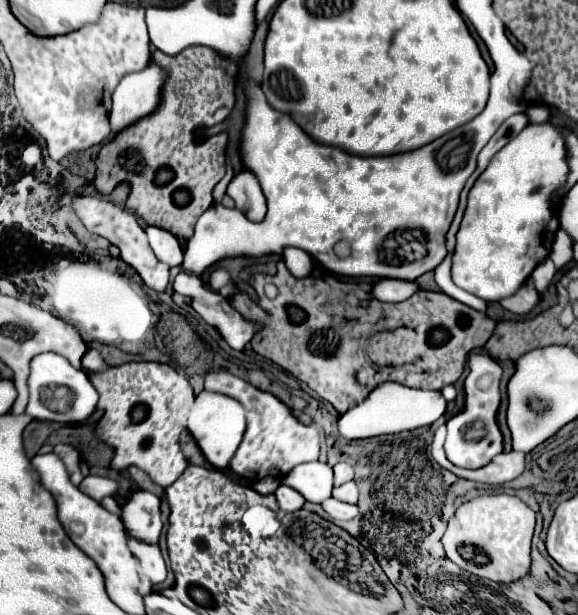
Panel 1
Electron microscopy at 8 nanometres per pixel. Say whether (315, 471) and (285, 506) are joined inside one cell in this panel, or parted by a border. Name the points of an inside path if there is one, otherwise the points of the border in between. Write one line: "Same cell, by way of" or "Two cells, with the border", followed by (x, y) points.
Two cells, with the border (281, 483), (297, 490), (307, 501)

